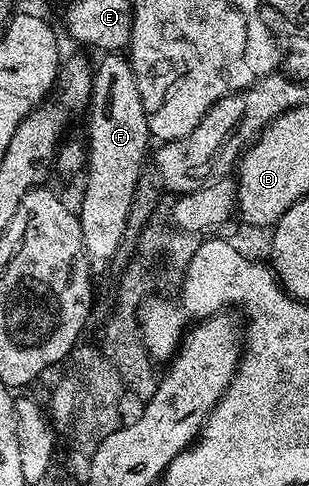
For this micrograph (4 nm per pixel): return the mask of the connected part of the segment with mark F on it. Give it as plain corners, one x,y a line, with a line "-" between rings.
106,53
99,59
102,60
93,68
90,106
84,115
86,188
82,191
82,204
76,207
82,230
82,253
87,267
94,273
104,270
113,261
126,235
130,206
138,191
138,178
142,175
142,162
148,159
146,146
152,143
129,58
118,53

